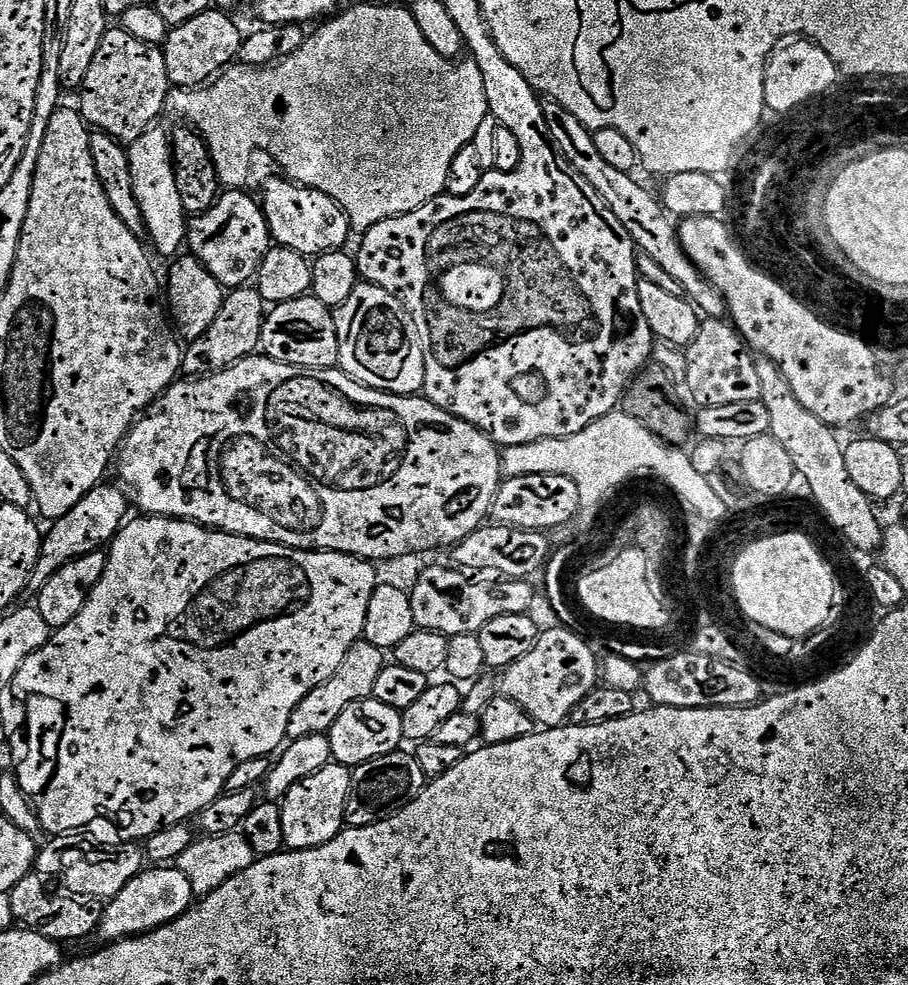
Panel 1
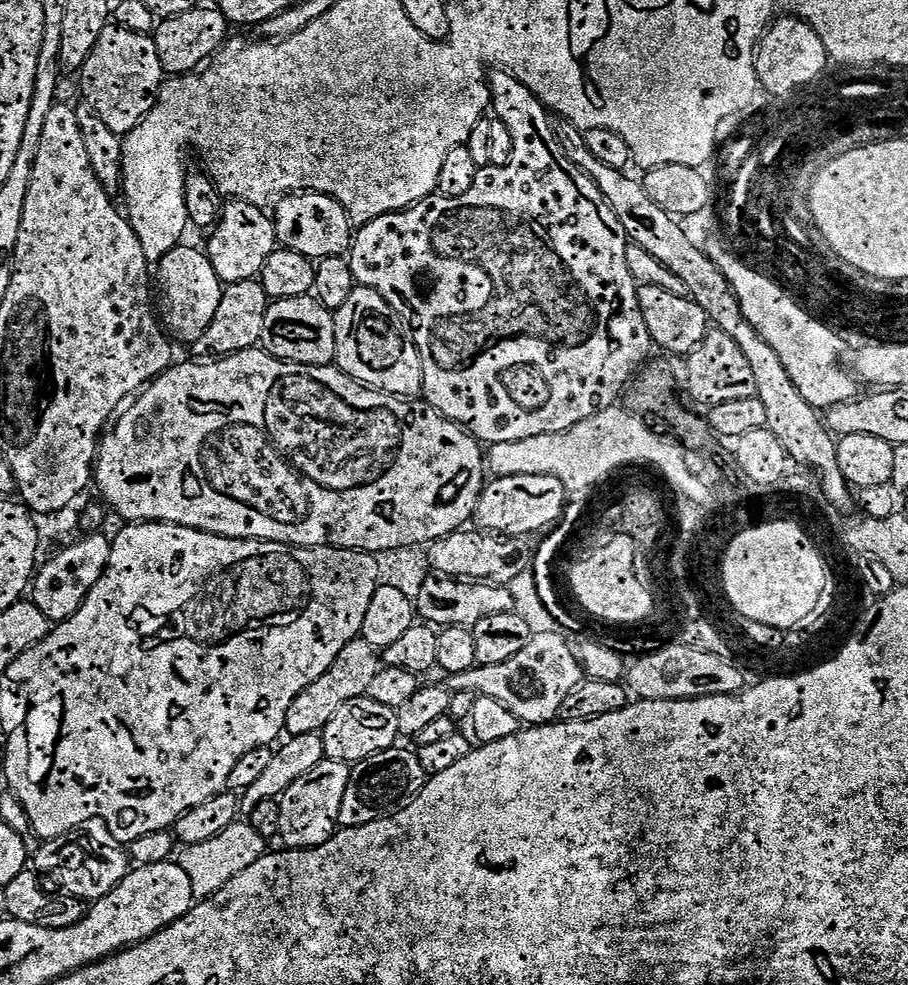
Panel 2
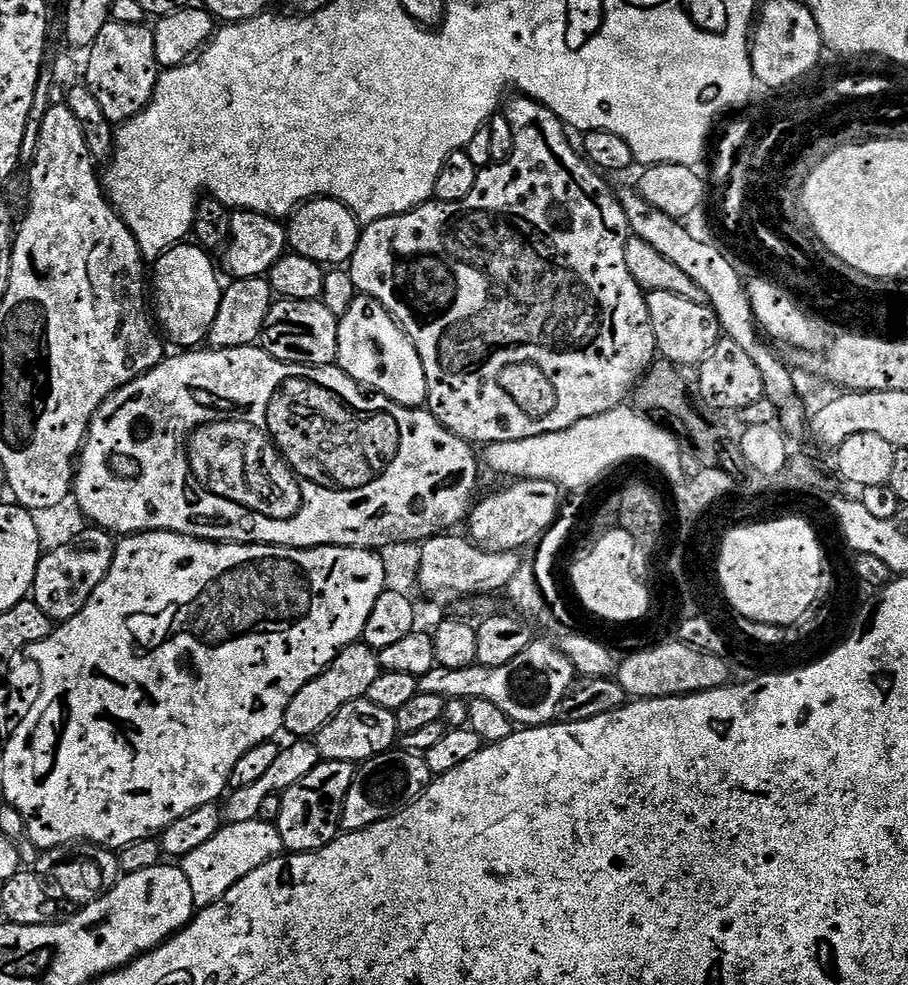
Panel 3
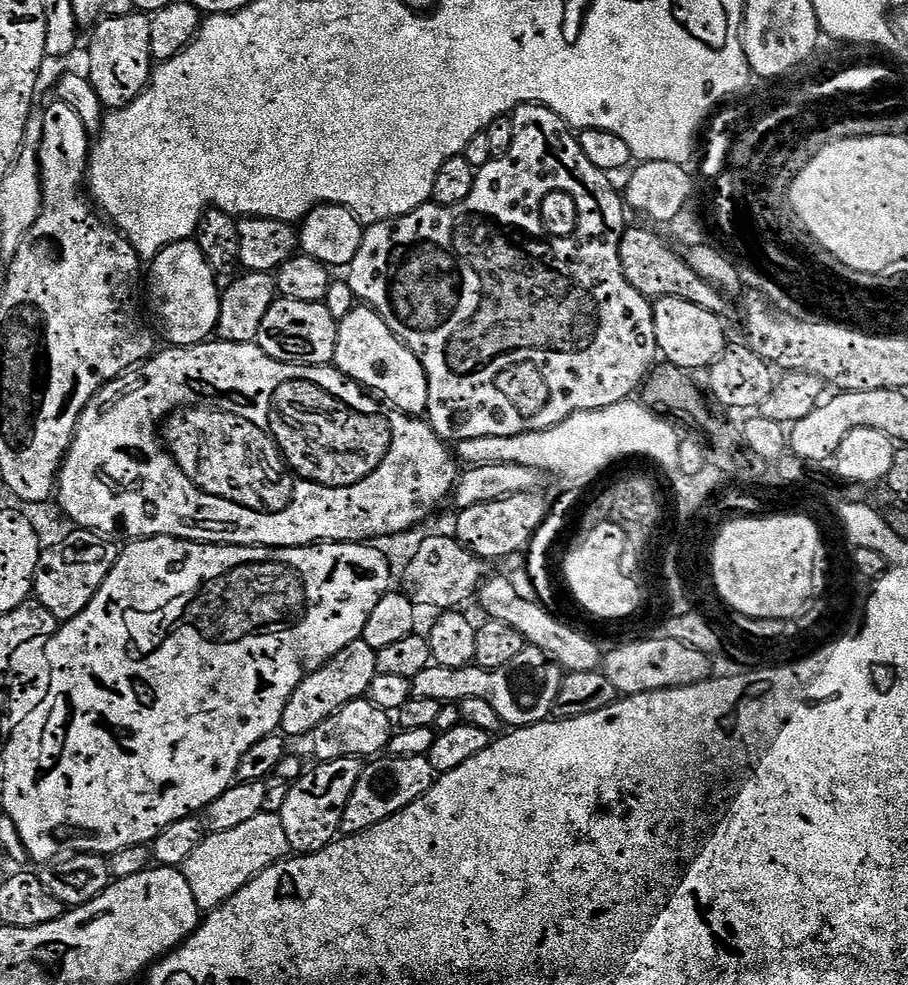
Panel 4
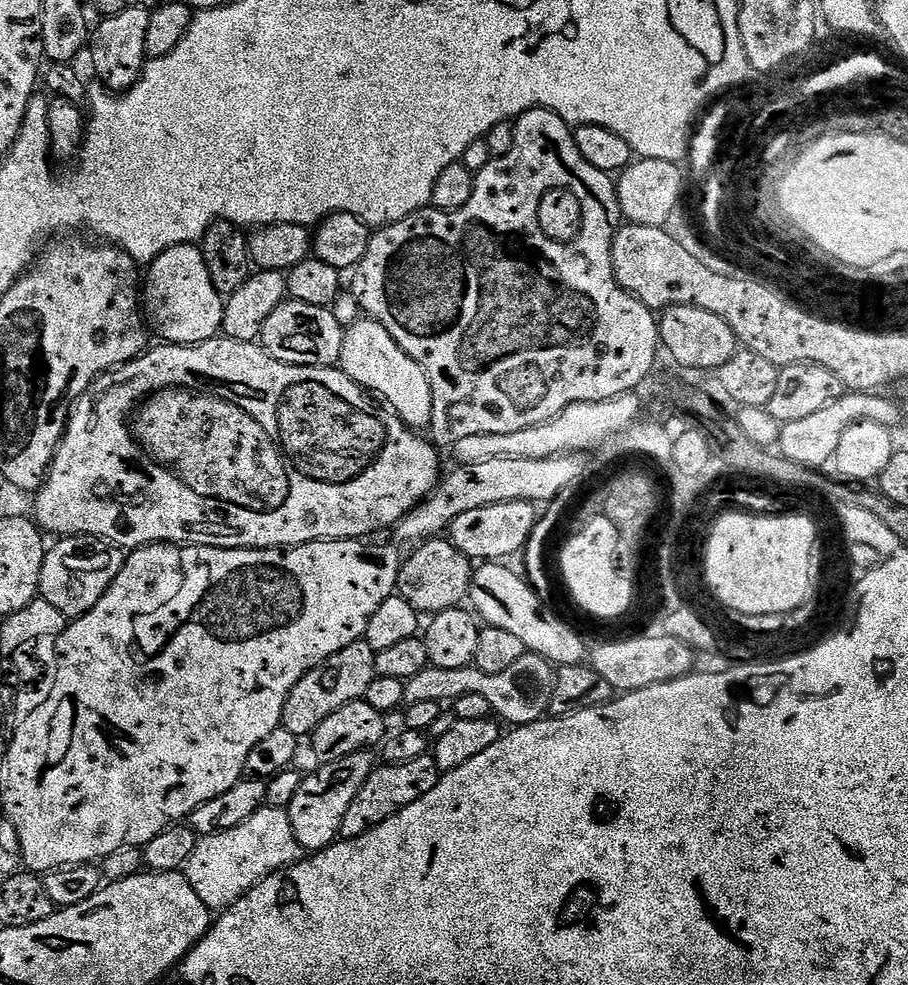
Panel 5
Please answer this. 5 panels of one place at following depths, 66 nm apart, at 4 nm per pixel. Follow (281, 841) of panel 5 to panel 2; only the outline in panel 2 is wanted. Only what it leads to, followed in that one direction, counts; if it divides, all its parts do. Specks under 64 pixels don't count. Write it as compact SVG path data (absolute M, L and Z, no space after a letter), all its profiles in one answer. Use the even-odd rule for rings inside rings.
M237 822L231 824L222 834L214 834L214 838L206 838L206 842L189 844L181 847L178 852L178 862L182 870L186 870L186 878L190 878L190 890L193 901L210 900L242 870L247 870L249 866L254 866L269 851L270 844L254 830L251 822Z

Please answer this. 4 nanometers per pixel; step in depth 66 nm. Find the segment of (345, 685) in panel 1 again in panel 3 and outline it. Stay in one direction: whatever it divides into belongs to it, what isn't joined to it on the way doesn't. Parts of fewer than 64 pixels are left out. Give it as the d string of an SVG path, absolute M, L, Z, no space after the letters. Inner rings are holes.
M363 642L344 648L325 672L318 674L318 678L306 682L306 686L302 686L298 694L294 694L284 715L283 731L289 732L289 737L292 738L315 737L317 732L321 732L336 717L342 706L365 699L370 686L374 686L374 678L378 678L381 671L377 649Z

